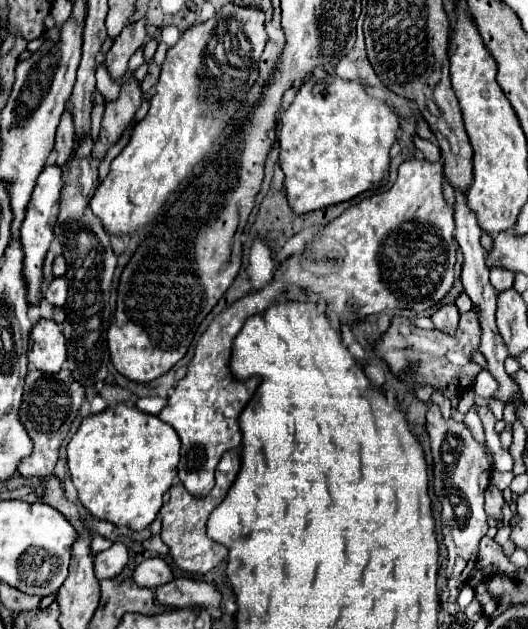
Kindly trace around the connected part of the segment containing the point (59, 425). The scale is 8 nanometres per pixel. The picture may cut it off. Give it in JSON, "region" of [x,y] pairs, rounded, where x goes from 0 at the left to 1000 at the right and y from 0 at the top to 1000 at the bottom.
{"region":[[[127,587],[112,593],[81,593],[55,590],[47,599],[47,628],[40,647],[40,669],[51,679],[66,714],[36,739],[36,752],[47,758],[93,758],[112,727],[112,711],[134,682],[134,666],[146,660],[153,641],[161,634],[161,615],[150,612]]]}

